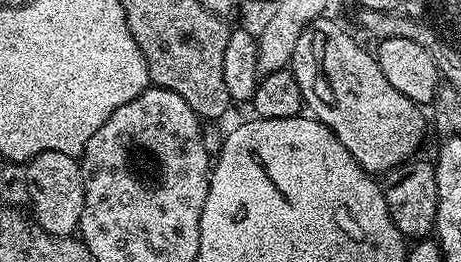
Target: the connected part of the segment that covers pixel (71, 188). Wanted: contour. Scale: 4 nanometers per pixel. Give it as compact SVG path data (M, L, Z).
M47 150L29 160L24 171L27 195L32 204L29 208L32 218L53 236L72 236L80 226L85 204L85 179L80 162L69 154Z

